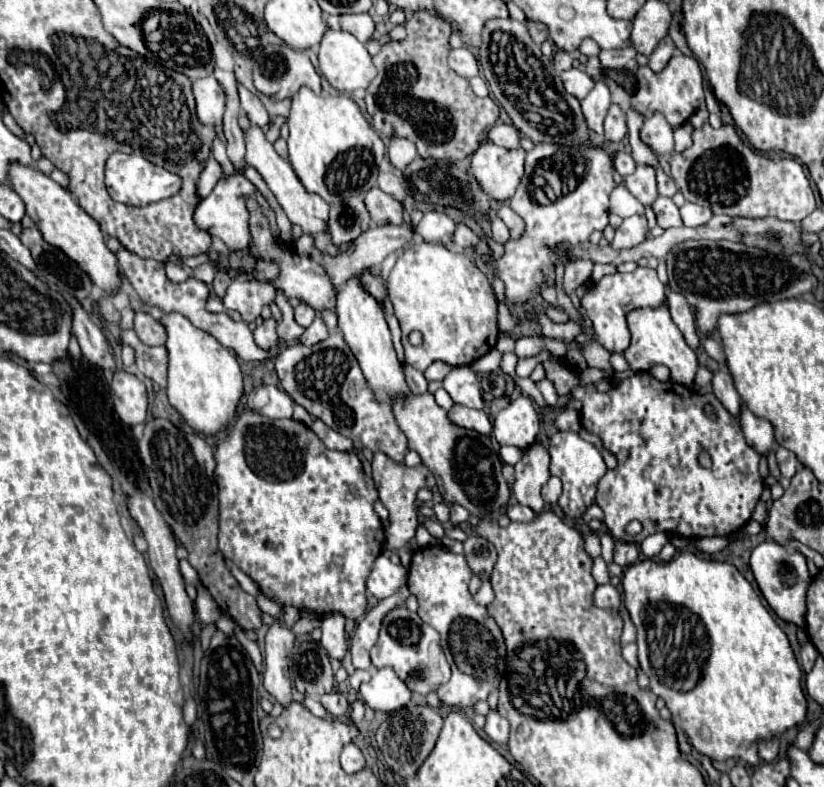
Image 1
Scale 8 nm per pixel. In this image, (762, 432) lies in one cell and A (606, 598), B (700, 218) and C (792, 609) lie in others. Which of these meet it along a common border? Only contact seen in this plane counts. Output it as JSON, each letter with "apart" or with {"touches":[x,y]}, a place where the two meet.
{"A":"apart","B":"apart","C":"apart"}

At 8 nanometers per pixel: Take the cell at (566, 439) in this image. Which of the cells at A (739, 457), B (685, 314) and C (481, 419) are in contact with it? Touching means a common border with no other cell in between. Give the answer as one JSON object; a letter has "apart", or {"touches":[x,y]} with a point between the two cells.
{"A":{"touches":[596,485]},"B":"apart","C":"apart"}

